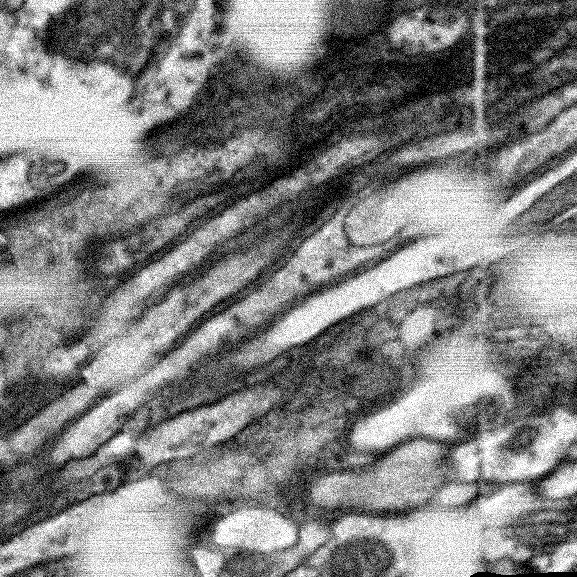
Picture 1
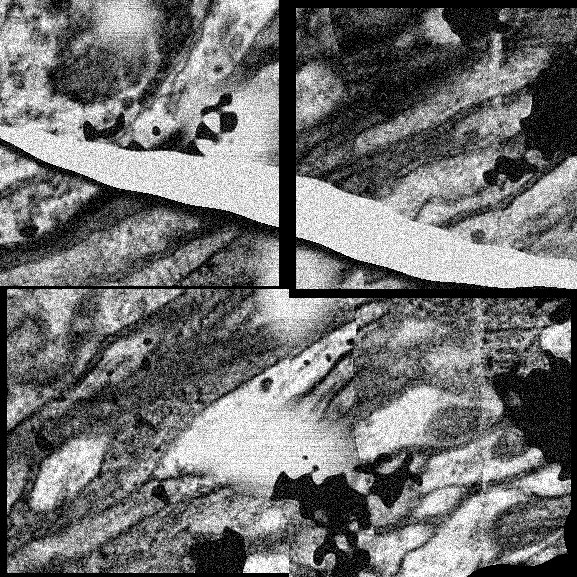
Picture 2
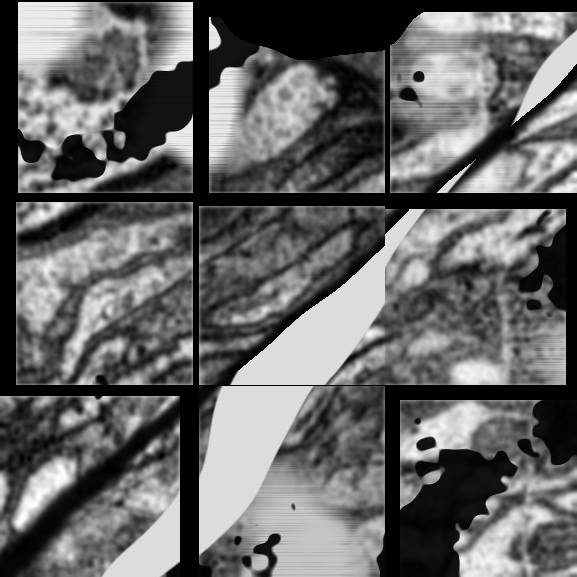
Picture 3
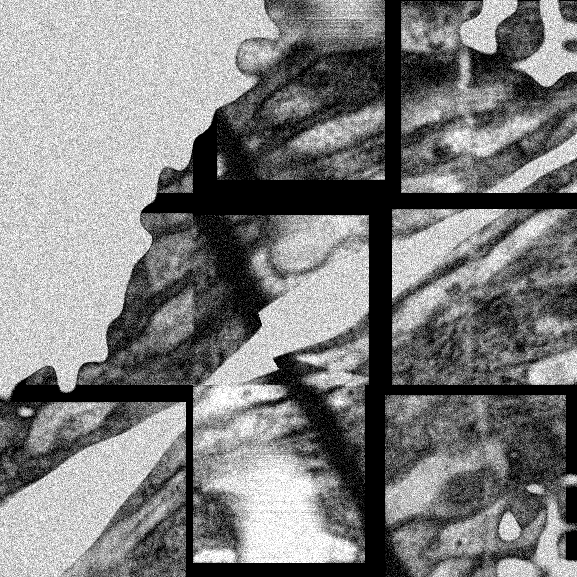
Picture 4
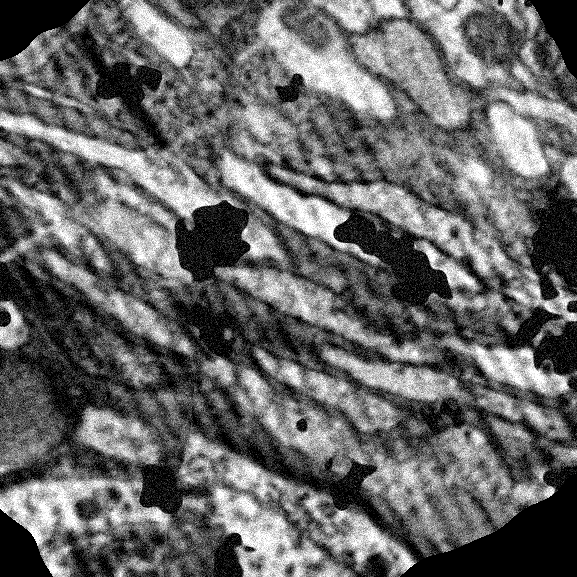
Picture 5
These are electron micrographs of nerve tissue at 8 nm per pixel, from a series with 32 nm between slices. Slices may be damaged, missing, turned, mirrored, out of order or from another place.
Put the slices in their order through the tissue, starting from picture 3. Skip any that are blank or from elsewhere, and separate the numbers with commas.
3, 2, 4, 5, 1

